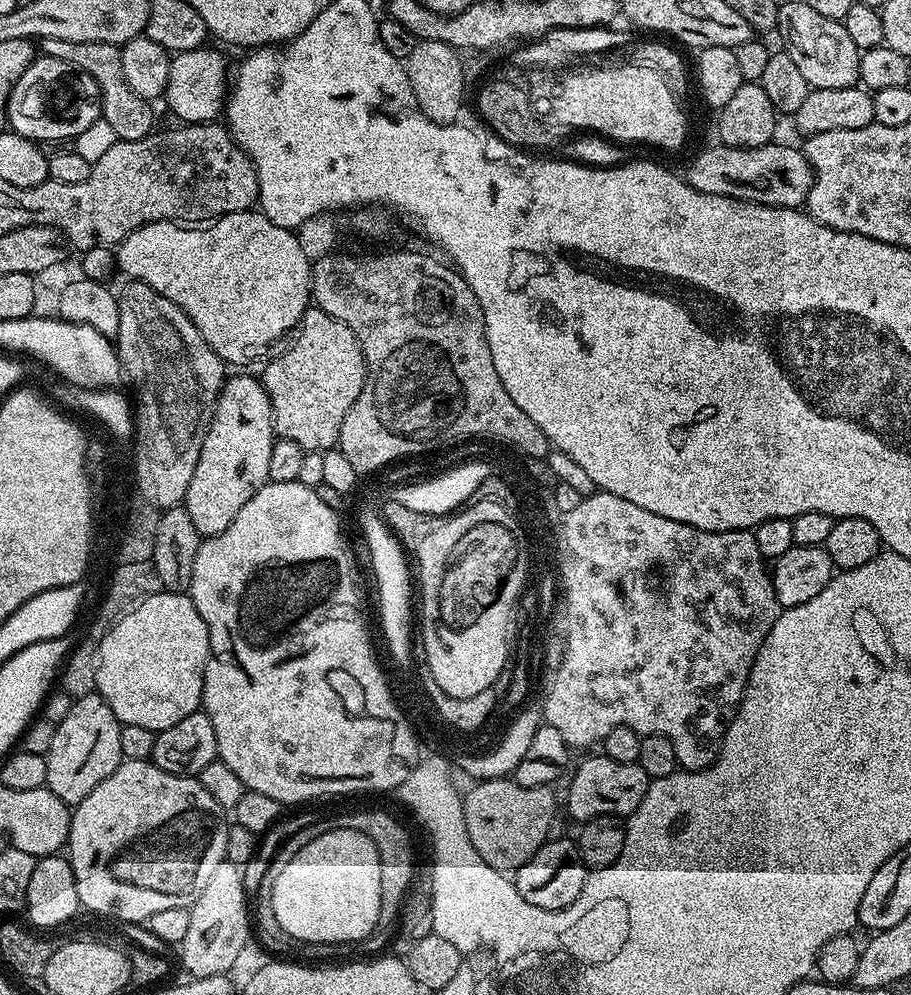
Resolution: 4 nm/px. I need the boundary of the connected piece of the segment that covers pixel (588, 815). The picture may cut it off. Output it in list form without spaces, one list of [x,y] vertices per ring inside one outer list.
[[[597,754],[588,756],[576,768],[568,784],[568,812],[576,822],[593,820],[599,816],[627,818],[642,802],[650,778],[638,763],[614,762],[614,758]]]

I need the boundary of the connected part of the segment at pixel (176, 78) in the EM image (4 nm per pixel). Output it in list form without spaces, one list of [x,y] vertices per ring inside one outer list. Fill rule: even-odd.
[[[211,46],[177,52],[170,59],[170,78],[166,78],[166,90],[164,91],[163,103],[168,103],[168,108],[177,116],[177,121],[184,124],[206,124],[217,119],[216,116],[225,111],[228,93],[230,91],[230,64],[224,61],[220,52],[215,52]]]

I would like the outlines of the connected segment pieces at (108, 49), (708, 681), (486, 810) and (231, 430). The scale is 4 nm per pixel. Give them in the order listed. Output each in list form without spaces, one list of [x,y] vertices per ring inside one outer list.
[[[45,40],[42,44],[43,55],[53,56],[59,60],[70,62],[75,68],[86,70],[94,82],[98,82],[100,91],[100,115],[110,124],[117,140],[141,140],[152,135],[153,105],[147,100],[138,98],[130,86],[126,86],[126,78],[122,78],[122,62],[120,48],[106,42],[62,42],[61,40]]]
[[[599,490],[581,498],[578,506],[563,513],[562,517],[564,579],[568,588],[568,608],[564,608],[564,616],[572,616],[572,620],[568,620],[568,656],[564,656],[564,664],[560,663],[560,676],[556,676],[556,684],[552,684],[552,696],[546,692],[542,696],[542,716],[545,723],[559,730],[572,750],[588,748],[591,744],[599,745],[606,734],[610,734],[610,730],[618,726],[626,726],[639,732],[641,737],[665,736],[670,738],[674,746],[676,763],[681,769],[697,772],[709,768],[719,756],[720,743],[724,741],[728,723],[732,721],[740,707],[740,701],[744,699],[748,675],[758,650],[782,611],[755,535],[748,530],[698,530],[689,524],[674,522],[674,518],[662,518],[662,514],[650,514],[650,510],[642,510],[642,506],[634,506],[634,502],[618,498],[618,494]]]
[[[484,778],[473,784],[476,785],[463,793],[466,834],[470,834],[470,842],[474,850],[478,850],[482,862],[494,866],[499,872],[511,873],[524,865],[549,839],[551,832],[548,831],[556,820],[556,796],[551,787],[522,786],[512,778]]]
[[[229,375],[212,411],[208,436],[202,442],[202,454],[182,505],[201,537],[222,534],[238,518],[238,510],[254,498],[263,484],[269,483],[273,439],[272,407],[263,383],[257,377]]]

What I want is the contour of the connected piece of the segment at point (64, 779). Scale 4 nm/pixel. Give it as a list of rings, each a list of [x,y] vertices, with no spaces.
[[[99,694],[73,699],[70,714],[66,714],[66,718],[56,725],[54,742],[50,742],[50,750],[44,758],[47,788],[70,806],[80,804],[82,798],[86,798],[98,782],[110,778],[110,774],[114,774],[116,767],[124,760],[120,726],[114,710],[110,710]]]

